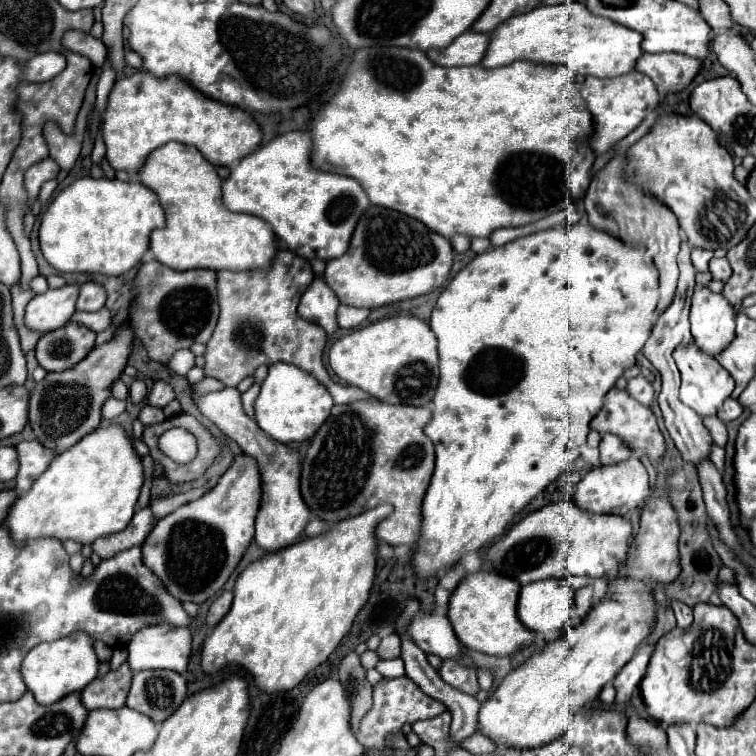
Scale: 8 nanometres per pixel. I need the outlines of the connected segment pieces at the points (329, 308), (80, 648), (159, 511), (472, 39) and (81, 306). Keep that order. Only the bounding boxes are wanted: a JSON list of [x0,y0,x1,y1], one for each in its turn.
[[298,275,338,335],[20,635,98,705],[152,489,206,521],[426,31,490,67],[76,281,106,311]]

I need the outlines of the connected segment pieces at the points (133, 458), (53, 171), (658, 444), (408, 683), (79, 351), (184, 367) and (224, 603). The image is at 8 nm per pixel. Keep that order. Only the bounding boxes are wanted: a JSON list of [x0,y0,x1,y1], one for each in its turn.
[[4,427,144,547],[24,159,58,209],[590,387,666,461],[356,677,446,751],[36,323,96,371],[168,349,195,376],[206,591,232,629]]

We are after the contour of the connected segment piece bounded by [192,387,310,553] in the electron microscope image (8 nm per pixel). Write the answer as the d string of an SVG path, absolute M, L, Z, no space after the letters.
M232 387L214 391L214 393L192 395L192 401L196 403L198 411L206 419L210 419L226 437L234 439L240 445L242 453L254 457L260 465L262 503L260 503L260 511L258 511L256 523L254 523L254 543L260 549L266 549L266 553L294 545L310 521L310 509L306 507L306 503L302 503L302 495L298 495L298 471L300 471L298 453L282 443L274 443L274 439L270 439L254 423L254 419L246 417L246 413L242 411L240 393Z

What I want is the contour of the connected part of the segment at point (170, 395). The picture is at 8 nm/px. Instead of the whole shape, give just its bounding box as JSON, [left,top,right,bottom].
[148,379,174,407]

